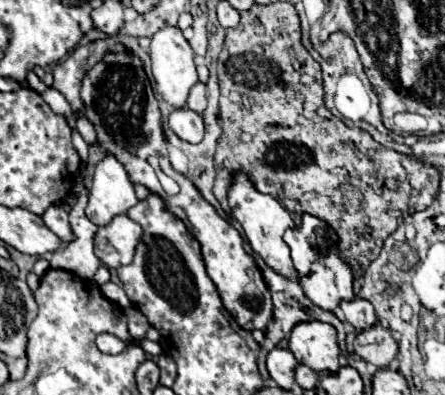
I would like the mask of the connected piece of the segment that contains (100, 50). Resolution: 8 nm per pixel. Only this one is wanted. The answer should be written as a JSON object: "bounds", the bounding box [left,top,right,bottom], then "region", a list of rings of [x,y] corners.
{"bounds":[53,39,113,113],"region":[[[113,39],[79,45],[63,63],[59,61],[53,67],[53,77],[55,77],[53,87],[67,97],[73,111],[77,111],[77,113],[83,111],[83,103],[81,103],[81,97],[79,97],[81,79],[83,79],[83,75],[87,73],[89,67],[93,67],[97,61],[103,59],[103,55],[107,51],[107,45],[113,45]]]}

